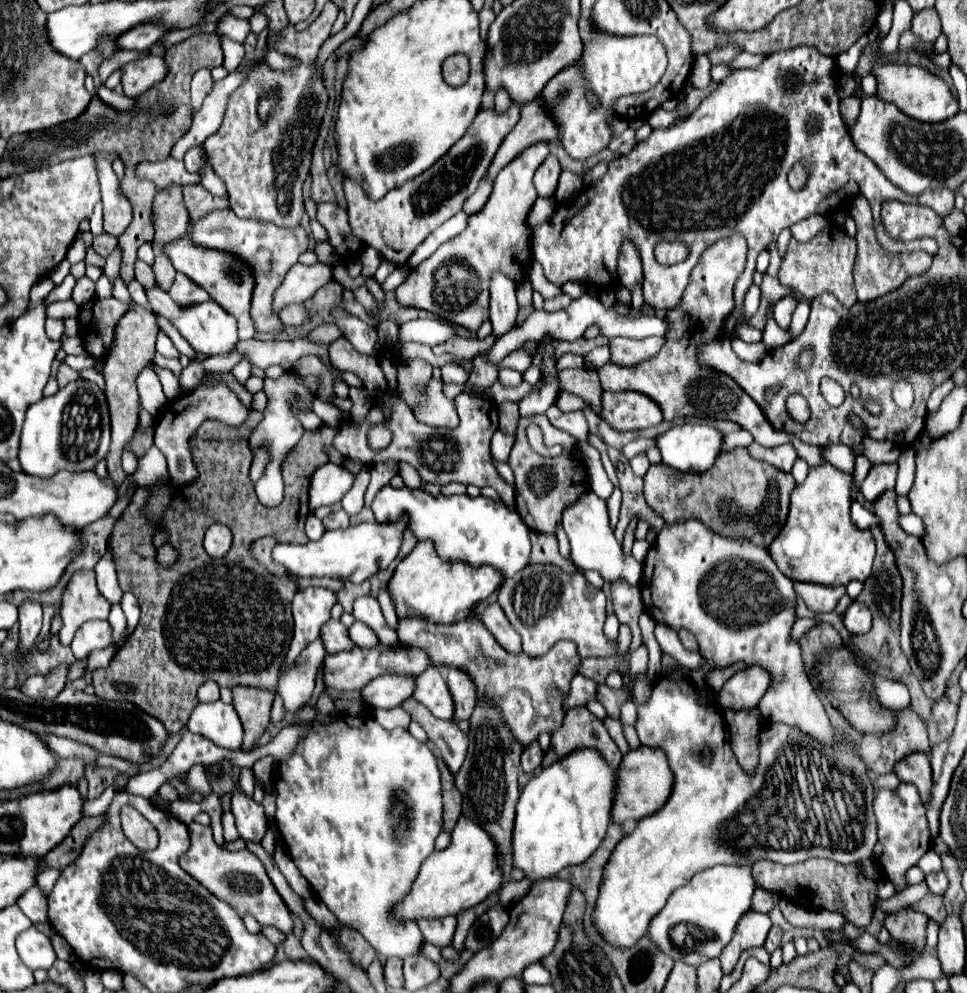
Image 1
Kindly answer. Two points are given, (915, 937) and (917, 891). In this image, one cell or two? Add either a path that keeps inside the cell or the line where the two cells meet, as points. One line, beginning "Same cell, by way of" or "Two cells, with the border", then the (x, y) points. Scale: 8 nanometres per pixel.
Two cells, with the border (886, 913), (894, 912), (904, 907), (913, 907)

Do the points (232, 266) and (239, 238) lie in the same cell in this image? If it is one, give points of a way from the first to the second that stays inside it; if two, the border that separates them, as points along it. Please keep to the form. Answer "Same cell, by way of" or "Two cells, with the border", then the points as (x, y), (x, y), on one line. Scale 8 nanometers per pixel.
Two cells, with the border (189, 236), (201, 248), (233, 254), (233, 256), (237, 256), (237, 258), (240, 258), (249, 265), (254, 278), (250, 317), (256, 331)

